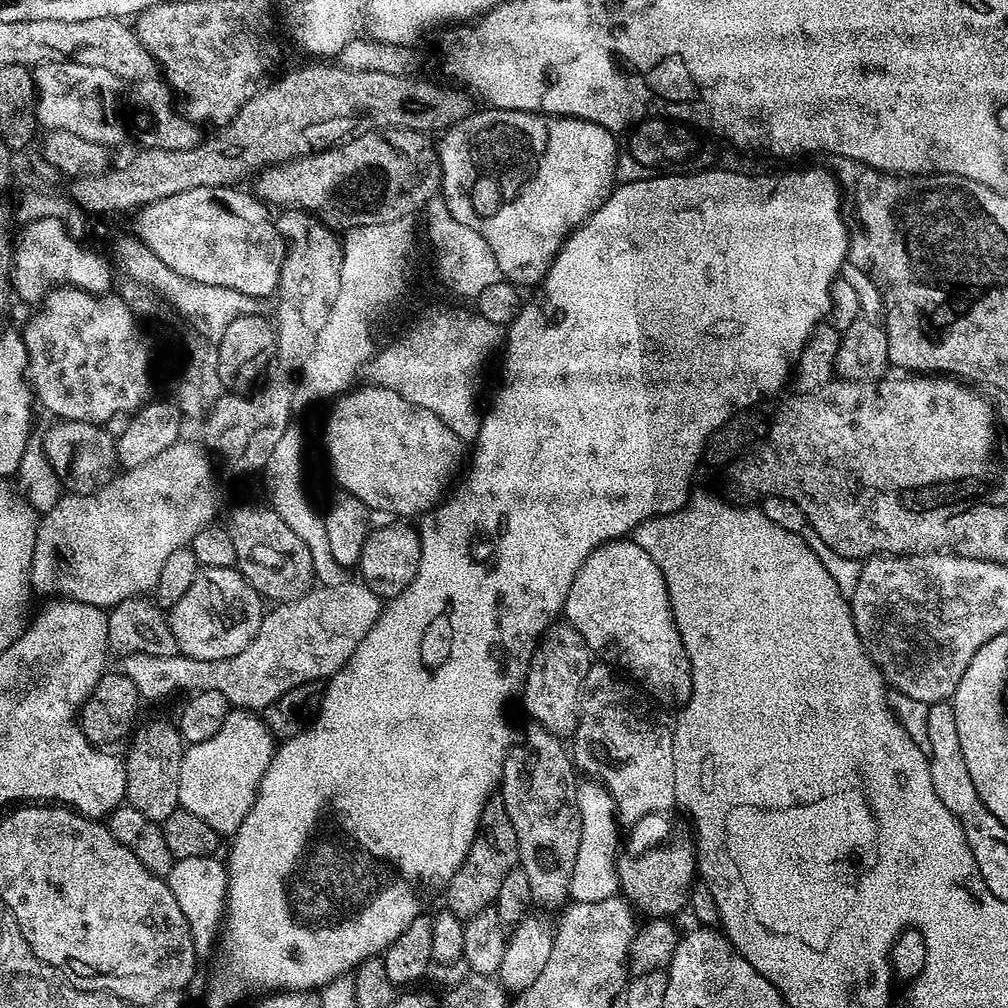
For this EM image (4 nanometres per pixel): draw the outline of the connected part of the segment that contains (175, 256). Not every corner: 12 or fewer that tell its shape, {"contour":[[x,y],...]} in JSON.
{"contour":[[236,186],[139,209],[135,235],[182,278],[262,298],[284,240]]}

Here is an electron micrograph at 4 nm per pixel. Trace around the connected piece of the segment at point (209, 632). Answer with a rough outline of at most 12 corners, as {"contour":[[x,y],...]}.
{"contour":[[235,567],[187,585],[194,618],[174,644],[195,660],[250,646],[262,597]]}

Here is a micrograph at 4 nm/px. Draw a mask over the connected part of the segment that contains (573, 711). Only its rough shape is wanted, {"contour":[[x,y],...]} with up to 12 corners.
{"contour":[[556,622],[522,685],[537,724],[571,737],[594,653]]}

